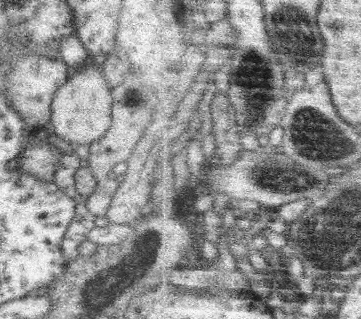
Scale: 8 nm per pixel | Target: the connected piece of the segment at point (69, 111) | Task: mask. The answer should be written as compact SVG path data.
M91 57L86 58L85 64L76 69L76 73L67 80L61 88L55 91L52 105L50 122L52 124L52 131L59 138L70 142L71 146L76 149L80 144L83 146L91 146L92 142L99 140L109 130L112 118L112 96L110 88L105 82L105 77L100 65L96 65Z

